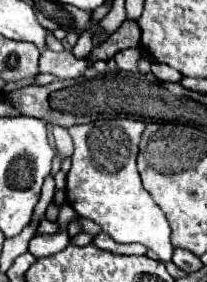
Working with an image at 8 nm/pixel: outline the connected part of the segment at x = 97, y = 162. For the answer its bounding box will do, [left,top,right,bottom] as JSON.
[66,118,174,260]

